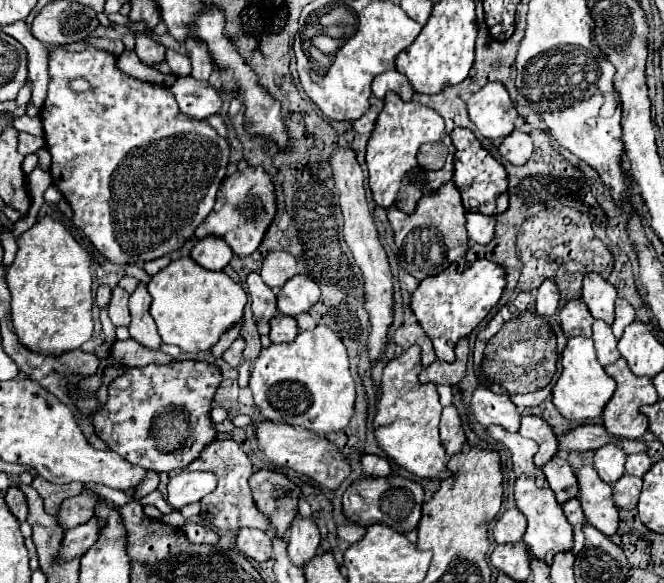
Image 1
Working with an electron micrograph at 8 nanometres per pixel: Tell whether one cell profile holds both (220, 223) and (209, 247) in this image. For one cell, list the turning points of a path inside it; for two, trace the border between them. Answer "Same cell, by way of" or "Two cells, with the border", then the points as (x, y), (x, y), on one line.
Two cells, with the border (198, 240), (203, 240), (208, 236), (219, 236), (220, 238), (222, 238), (222, 240), (225, 240), (228, 243), (228, 246), (230, 246), (235, 255)

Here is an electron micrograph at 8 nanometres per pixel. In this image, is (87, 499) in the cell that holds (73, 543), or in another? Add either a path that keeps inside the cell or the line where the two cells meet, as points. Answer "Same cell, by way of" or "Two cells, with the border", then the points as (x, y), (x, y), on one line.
Two cells, with the border (65, 531), (70, 530), (70, 528), (75, 528), (80, 524), (84, 524), (84, 522), (88, 522), (88, 520), (91, 520), (95, 515)

